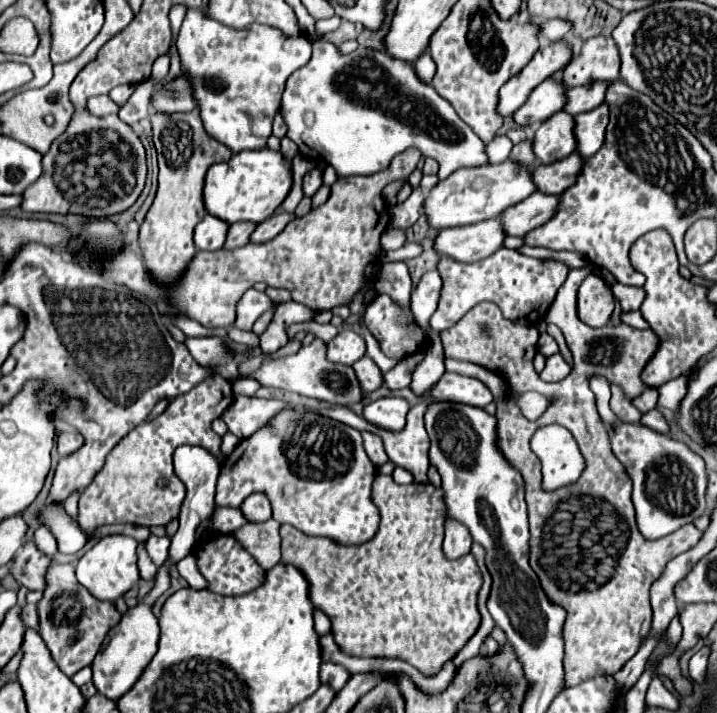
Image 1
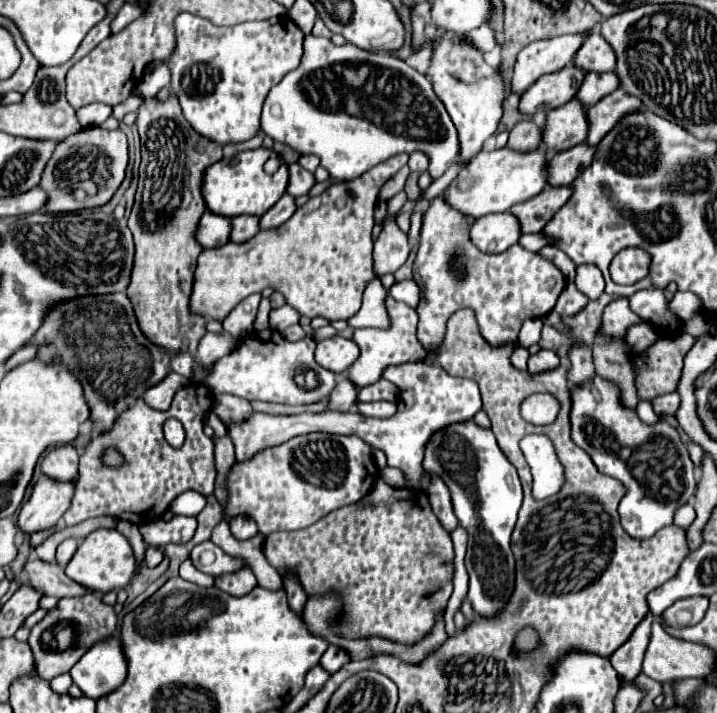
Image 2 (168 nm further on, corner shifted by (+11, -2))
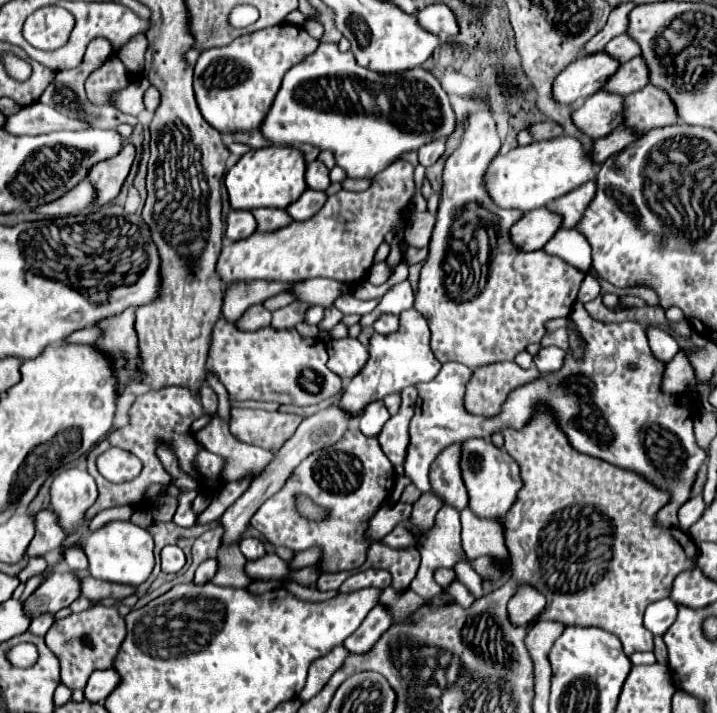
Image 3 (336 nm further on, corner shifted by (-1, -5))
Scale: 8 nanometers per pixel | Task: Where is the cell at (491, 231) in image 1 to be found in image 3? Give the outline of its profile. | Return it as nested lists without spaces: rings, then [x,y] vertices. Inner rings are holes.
[[[546,208],[530,210],[510,228],[510,240],[520,250],[532,252],[540,250],[558,228],[560,228],[560,216],[548,212]]]

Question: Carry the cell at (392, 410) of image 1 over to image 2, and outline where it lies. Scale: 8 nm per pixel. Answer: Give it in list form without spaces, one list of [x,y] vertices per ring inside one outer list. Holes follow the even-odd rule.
[[[374,401],[374,403],[360,403],[358,411],[366,417],[390,417],[396,413],[394,401]]]

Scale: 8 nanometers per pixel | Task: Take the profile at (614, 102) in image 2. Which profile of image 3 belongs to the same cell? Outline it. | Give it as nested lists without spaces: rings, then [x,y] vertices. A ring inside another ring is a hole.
[[[646,86],[624,98],[622,110],[622,126],[634,130],[634,134],[644,134],[646,130],[658,126],[678,124],[676,108],[664,90],[656,90],[656,86]]]

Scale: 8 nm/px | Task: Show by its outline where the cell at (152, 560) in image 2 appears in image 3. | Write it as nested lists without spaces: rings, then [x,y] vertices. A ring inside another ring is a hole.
[[[166,546],[166,548],[162,548],[160,558],[162,558],[162,572],[166,572],[166,574],[180,572],[182,566],[184,566],[184,562],[186,562],[184,552],[178,546]]]

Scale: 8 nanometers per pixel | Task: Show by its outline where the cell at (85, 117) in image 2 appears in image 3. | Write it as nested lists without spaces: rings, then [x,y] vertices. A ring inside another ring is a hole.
[[[40,102],[20,108],[16,114],[8,116],[6,124],[2,126],[2,130],[16,136],[20,134],[36,136],[36,134],[48,134],[56,130],[82,130],[82,128],[88,128],[84,120],[72,120],[68,116],[62,116],[54,108],[44,106]]]

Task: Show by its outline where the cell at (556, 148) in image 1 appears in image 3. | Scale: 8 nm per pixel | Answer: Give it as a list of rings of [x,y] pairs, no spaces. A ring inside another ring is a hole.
[[[604,90],[592,94],[572,112],[572,122],[592,140],[608,136],[610,130],[622,124],[622,96],[608,94]]]

